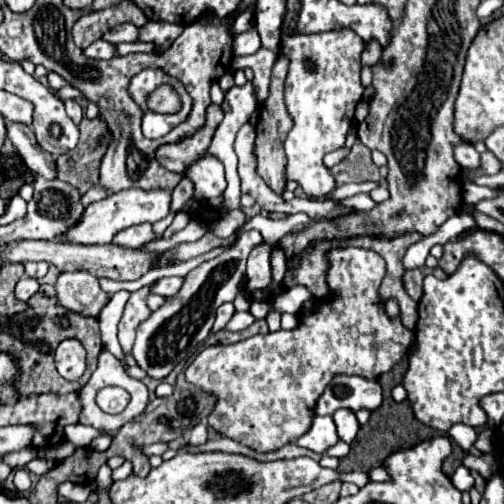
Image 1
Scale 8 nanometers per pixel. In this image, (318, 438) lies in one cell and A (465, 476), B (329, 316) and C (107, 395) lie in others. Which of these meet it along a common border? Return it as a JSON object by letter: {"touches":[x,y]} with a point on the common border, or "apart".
{"A":"apart","B":{"touches":[306,431]},"C":"apart"}

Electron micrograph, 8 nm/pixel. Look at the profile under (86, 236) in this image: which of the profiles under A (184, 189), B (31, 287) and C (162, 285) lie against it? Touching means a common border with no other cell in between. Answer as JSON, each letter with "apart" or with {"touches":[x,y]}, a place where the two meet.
{"A":{"touches":[170,202]},"B":"apart","C":"apart"}

